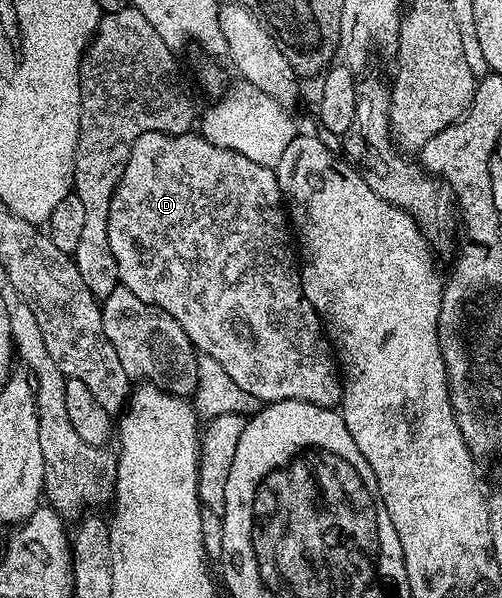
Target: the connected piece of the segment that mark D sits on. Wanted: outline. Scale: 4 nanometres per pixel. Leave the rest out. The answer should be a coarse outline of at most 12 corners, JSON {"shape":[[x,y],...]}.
{"shape":[[147,132],[120,284],[259,402],[336,408],[275,171]]}

